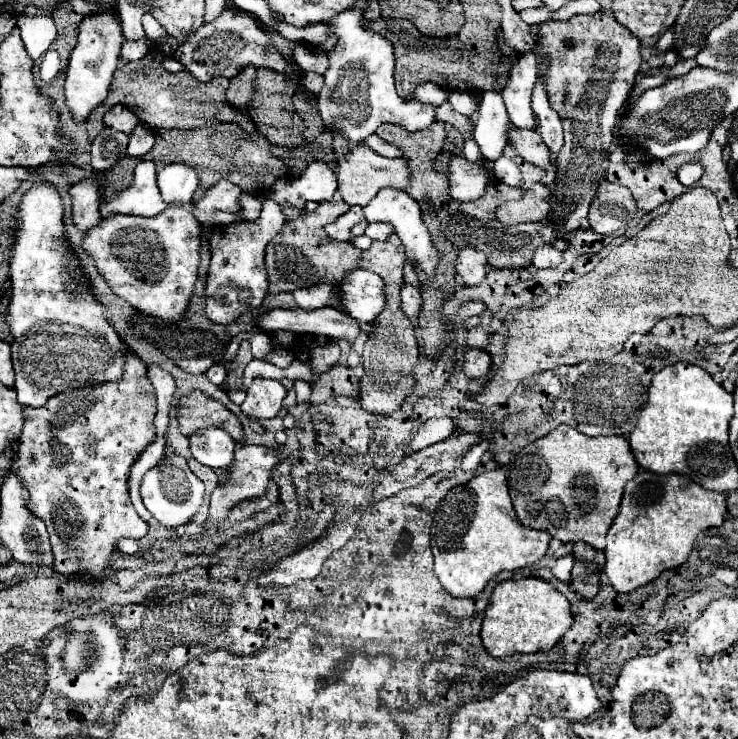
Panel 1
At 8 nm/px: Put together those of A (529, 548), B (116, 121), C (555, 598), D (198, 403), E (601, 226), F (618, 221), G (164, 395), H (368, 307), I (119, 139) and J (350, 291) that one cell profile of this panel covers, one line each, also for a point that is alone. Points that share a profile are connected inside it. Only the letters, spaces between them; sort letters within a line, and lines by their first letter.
A
B
C
D
E F
G
H J
I

